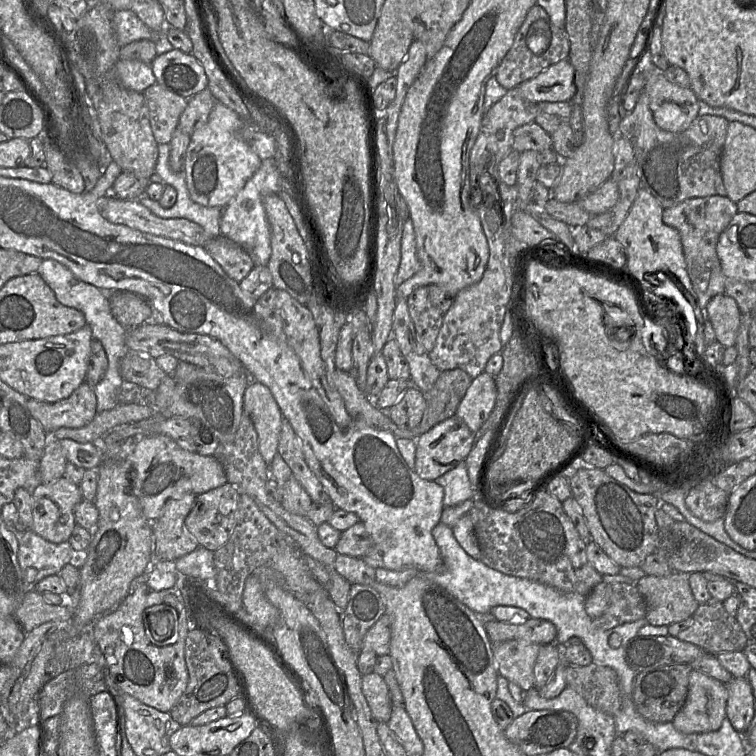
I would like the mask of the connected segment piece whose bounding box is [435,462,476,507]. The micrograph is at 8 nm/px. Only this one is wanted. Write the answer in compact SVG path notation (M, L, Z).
M465 462L458 464L435 481L443 487L444 507L454 507L466 500L476 498L473 485L469 481Z

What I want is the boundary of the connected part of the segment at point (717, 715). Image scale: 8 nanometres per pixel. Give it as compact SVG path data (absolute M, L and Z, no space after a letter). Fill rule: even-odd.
M692 670L684 706L672 723L683 734L718 730L726 718L727 686L702 672Z

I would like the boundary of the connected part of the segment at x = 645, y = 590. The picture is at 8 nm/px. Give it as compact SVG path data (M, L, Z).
M673 572L669 576L645 575L637 581L637 589L646 603L646 620L654 626L669 626L684 621L693 616L700 603L694 598L691 591L689 574Z

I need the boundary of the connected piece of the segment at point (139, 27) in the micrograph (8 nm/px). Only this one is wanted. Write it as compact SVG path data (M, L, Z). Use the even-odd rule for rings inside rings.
M131 9L115 11L112 23L121 47L142 39L152 40L156 43L161 34L166 34L150 29Z

